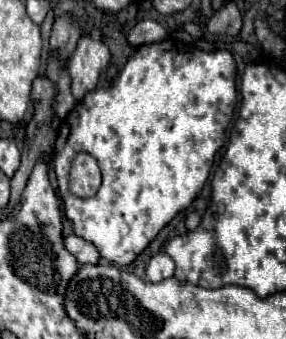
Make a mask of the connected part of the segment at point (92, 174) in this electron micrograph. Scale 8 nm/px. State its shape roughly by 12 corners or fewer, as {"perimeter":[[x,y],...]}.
{"perimeter":[[89,153],[71,163],[69,191],[93,197],[101,171]]}

